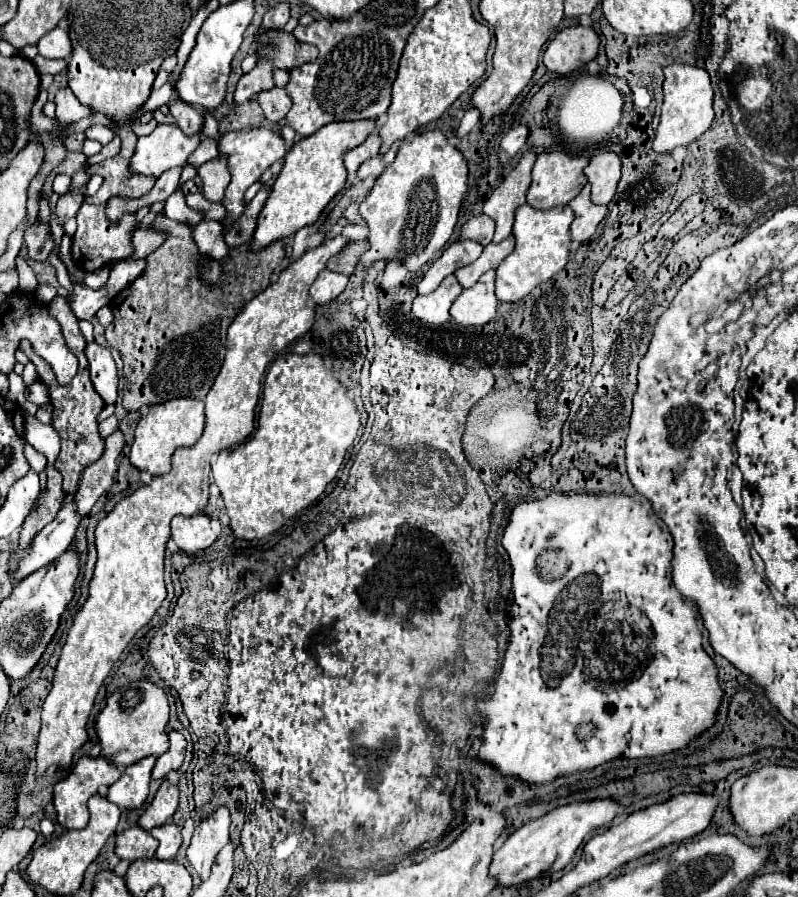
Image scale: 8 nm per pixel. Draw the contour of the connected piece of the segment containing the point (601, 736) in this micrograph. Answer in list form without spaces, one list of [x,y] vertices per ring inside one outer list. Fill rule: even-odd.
[[[552,493],[550,497],[542,499],[542,501],[526,501],[514,507],[514,511],[510,513],[510,523],[504,529],[504,537],[502,537],[502,545],[510,557],[512,563],[512,605],[508,609],[508,625],[512,629],[510,635],[510,647],[504,655],[502,661],[502,671],[500,677],[490,685],[490,689],[486,691],[486,695],[478,695],[478,711],[488,719],[484,721],[484,743],[480,747],[480,759],[488,761],[492,765],[496,765],[504,775],[514,775],[520,777],[526,783],[544,783],[544,781],[554,781],[560,775],[570,775],[574,771],[580,769],[592,769],[596,765],[602,765],[610,759],[616,757],[630,757],[630,759],[638,759],[638,757],[652,757],[658,753],[668,753],[674,749],[680,749],[684,745],[690,743],[692,737],[696,737],[698,733],[702,733],[704,729],[708,729],[714,723],[714,713],[718,709],[722,691],[718,685],[718,677],[716,677],[716,665],[710,659],[710,655],[702,649],[702,623],[700,623],[700,615],[696,611],[696,604],[692,600],[686,600],[678,592],[678,589],[672,585],[672,572],[670,573],[670,553],[668,553],[668,543],[666,537],[660,529],[660,525],[656,521],[652,521],[646,511],[642,509],[640,501],[628,495],[594,495],[594,493]],[[562,591],[566,591],[564,601],[558,601],[556,597],[562,595]],[[606,601],[628,601],[630,605],[638,607],[652,623],[654,629],[654,645],[656,645],[656,653],[654,659],[650,661],[650,665],[644,669],[644,673],[640,675],[640,679],[630,681],[626,685],[624,693],[602,693],[600,689],[596,689],[590,681],[584,681],[582,677],[582,653],[578,649],[580,637],[586,633],[590,619],[598,613],[598,609],[606,603]]]

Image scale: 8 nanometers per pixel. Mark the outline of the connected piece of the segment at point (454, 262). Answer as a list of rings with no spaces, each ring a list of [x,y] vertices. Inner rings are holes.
[[[456,241],[456,243],[448,245],[448,249],[442,253],[442,257],[432,263],[432,267],[426,271],[426,275],[418,283],[418,293],[420,295],[432,293],[442,283],[444,277],[448,277],[456,269],[476,261],[482,255],[482,249],[484,247],[474,241]]]

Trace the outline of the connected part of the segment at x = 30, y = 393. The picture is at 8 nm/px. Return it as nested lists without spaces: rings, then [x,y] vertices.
[[[34,381],[28,389],[26,389],[26,399],[36,403],[36,405],[44,405],[48,403],[48,395],[46,395],[46,389],[42,387],[42,381]]]

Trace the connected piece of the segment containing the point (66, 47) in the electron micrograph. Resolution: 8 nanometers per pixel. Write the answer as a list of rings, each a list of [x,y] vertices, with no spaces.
[[[60,27],[52,29],[38,41],[38,51],[42,57],[48,57],[48,59],[70,59],[72,43],[68,33]]]

